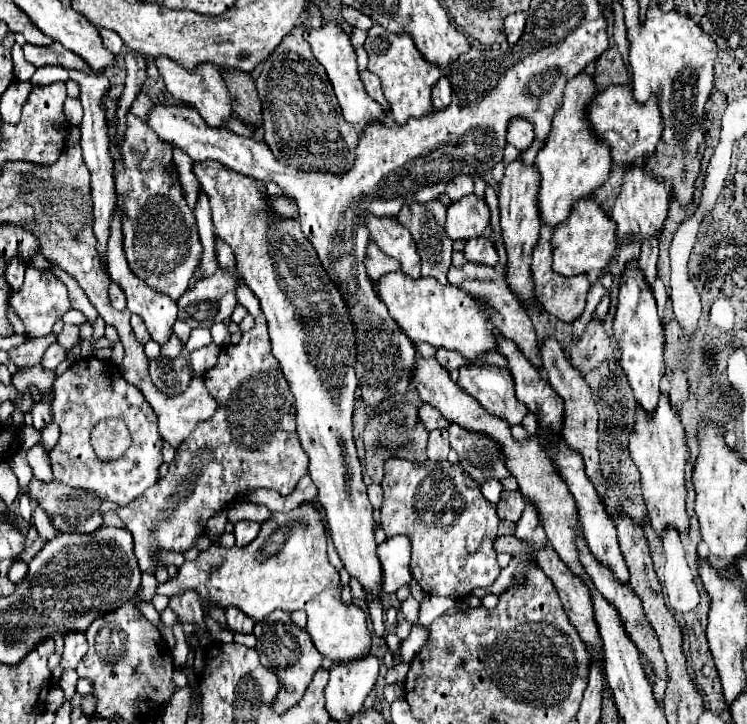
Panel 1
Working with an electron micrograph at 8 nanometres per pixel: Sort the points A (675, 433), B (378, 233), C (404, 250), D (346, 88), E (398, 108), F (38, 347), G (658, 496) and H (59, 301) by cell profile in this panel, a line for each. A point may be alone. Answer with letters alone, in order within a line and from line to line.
A G
B C
D
E
F
H

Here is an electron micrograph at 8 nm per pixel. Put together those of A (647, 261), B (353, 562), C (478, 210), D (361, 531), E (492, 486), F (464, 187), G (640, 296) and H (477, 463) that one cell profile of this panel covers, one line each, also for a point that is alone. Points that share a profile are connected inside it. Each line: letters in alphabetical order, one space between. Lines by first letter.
A
B D
C
E
F
G
H

